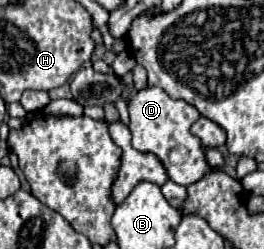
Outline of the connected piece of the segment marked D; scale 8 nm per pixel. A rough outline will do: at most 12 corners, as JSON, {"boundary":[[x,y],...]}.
{"boundary":[[155,86],[129,98],[133,148],[157,156],[169,180],[209,172],[201,114]]}

